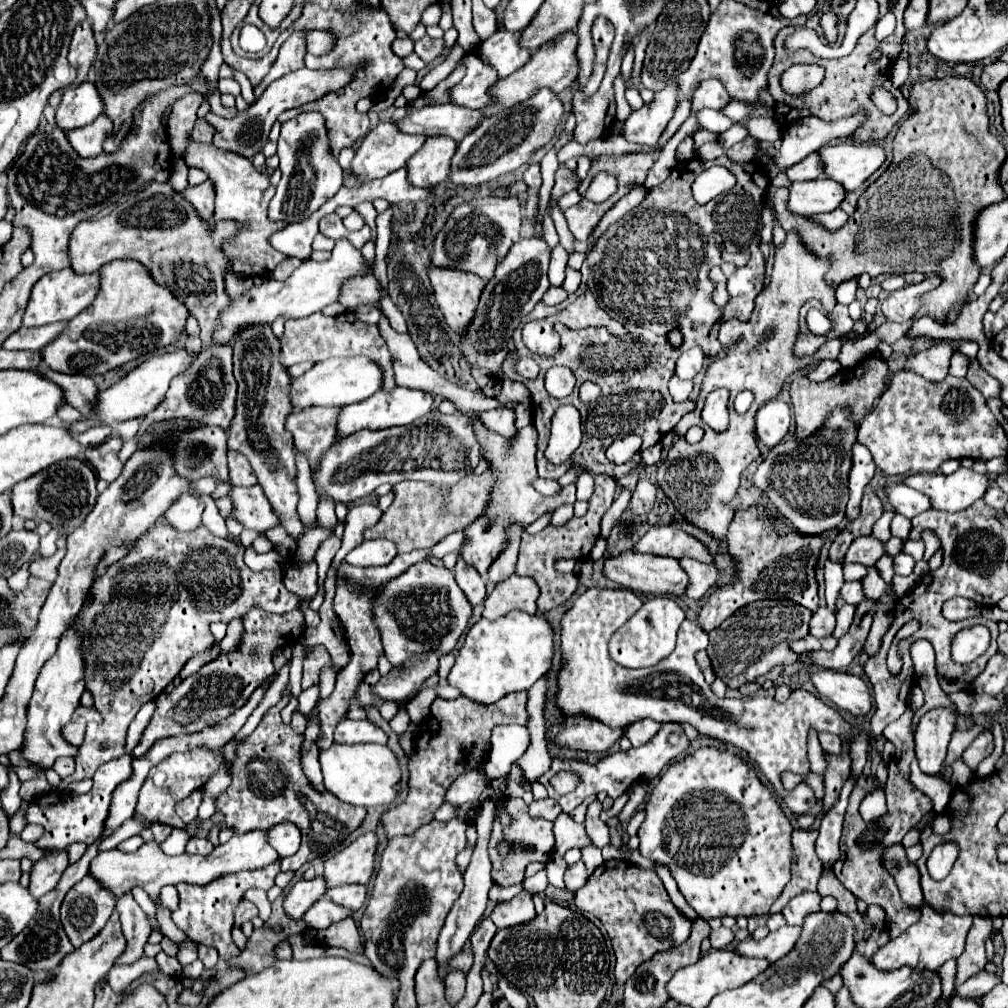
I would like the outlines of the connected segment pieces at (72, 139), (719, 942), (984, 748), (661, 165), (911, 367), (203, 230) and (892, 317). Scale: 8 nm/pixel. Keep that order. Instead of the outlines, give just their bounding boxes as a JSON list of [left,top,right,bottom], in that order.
[[67,114,113,158],[709,926,735,950],[961,730,993,778],[644,126,697,188],[905,344,953,382],[69,182,233,340],[881,276,939,322]]

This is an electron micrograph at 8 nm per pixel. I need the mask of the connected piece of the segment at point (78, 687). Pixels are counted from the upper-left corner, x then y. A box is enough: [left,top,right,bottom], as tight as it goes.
[21,626,85,772]

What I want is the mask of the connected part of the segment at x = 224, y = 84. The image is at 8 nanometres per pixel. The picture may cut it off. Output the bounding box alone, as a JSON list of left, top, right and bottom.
[218,78,241,97]

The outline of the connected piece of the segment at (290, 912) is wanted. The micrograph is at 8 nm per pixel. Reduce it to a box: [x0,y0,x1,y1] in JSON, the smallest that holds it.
[283,876,325,920]

